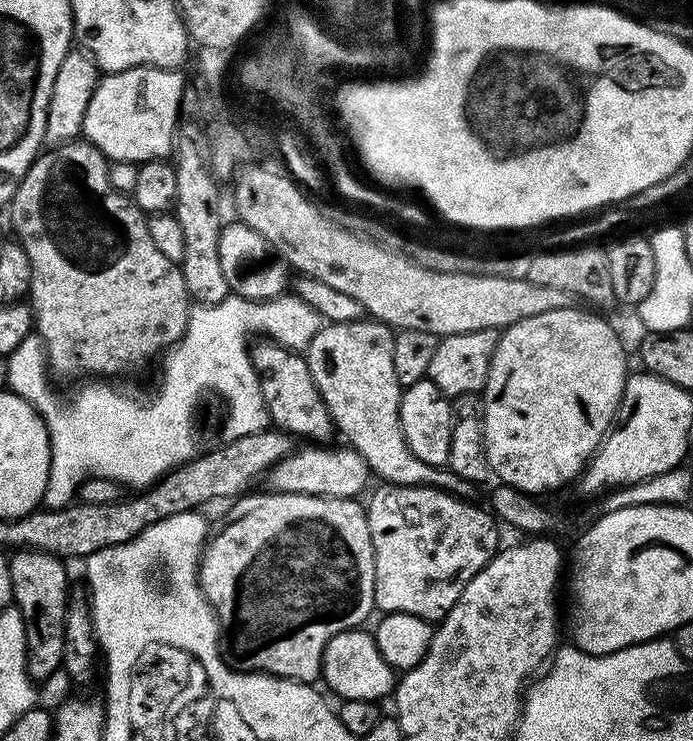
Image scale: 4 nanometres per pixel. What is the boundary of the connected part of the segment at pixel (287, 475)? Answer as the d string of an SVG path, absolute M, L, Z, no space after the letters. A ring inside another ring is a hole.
M332 446L297 447L286 458L282 458L266 473L267 491L286 494L306 494L307 496L325 496L335 500L351 500L359 497L360 491L370 481L366 462L353 448L328 448Z

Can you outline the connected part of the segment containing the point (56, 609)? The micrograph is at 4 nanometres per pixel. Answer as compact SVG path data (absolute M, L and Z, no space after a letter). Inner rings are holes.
M33 548L13 551L8 562L14 606L22 614L26 630L26 666L29 676L36 682L50 679L62 668L64 627L70 595L64 564L61 557L51 556L49 552L36 552Z

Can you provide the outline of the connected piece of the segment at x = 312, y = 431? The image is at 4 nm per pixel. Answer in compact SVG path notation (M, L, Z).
M271 338L257 339L257 344L253 343L250 348L252 365L256 371L256 377L260 380L260 393L264 399L264 405L268 407L269 421L281 432L291 434L293 437L305 436L308 442L328 442L331 436L334 436L334 425L330 414L326 410L326 402L322 402L322 394L312 381L310 366L307 359L299 351L291 348L285 348L283 344L277 344Z

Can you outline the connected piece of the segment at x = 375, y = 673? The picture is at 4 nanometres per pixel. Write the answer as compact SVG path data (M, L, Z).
M353 630L343 632L330 642L324 651L324 667L322 669L323 683L328 683L332 692L337 692L340 700L366 698L377 702L383 701L383 696L391 697L398 679L397 673L382 658L376 645L376 637L371 631Z

